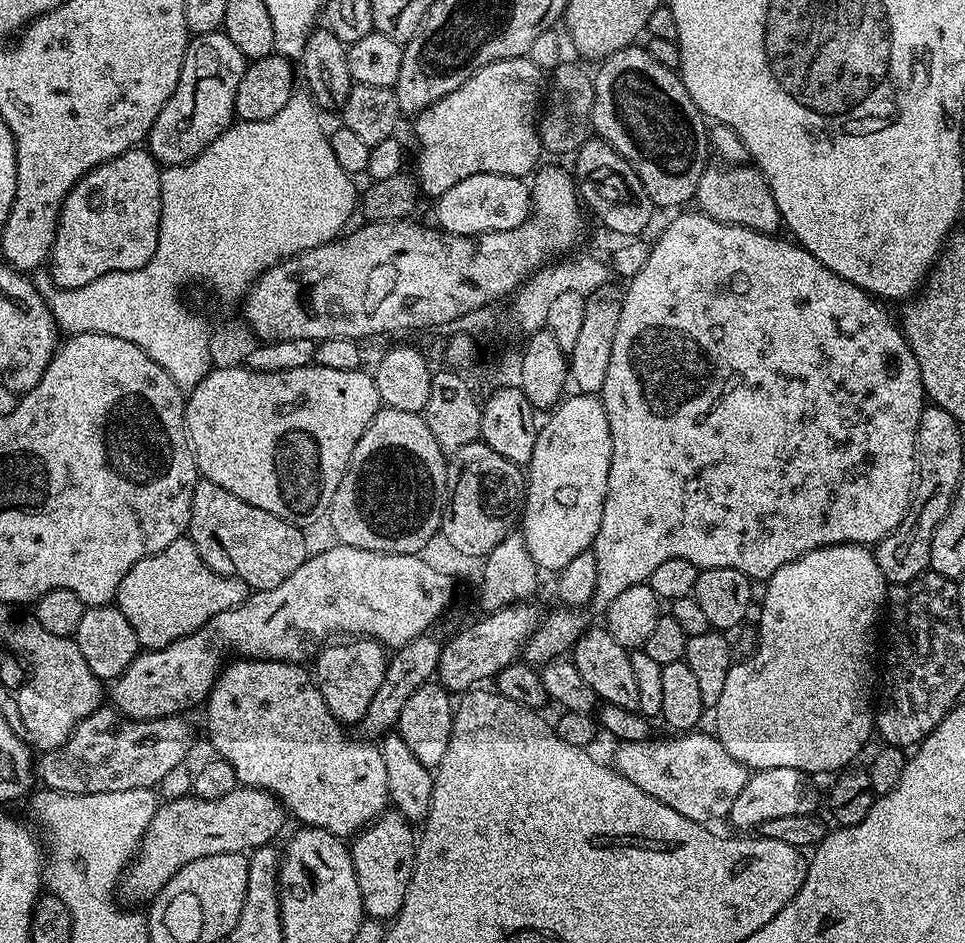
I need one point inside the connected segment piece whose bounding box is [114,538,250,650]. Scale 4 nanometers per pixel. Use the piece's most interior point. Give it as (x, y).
(172, 594)

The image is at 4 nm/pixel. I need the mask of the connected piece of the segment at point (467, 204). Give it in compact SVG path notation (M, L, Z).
M470 174L446 194L435 197L436 220L441 232L459 236L479 236L481 232L514 230L528 220L532 207L532 193L529 185L519 176L506 174Z

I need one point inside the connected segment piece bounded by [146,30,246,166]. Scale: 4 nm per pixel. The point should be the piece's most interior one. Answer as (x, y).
(202, 107)

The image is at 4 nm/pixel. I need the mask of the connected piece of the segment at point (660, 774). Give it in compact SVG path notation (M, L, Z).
M693 730L687 734L677 735L677 740L626 740L619 745L616 752L616 761L614 767L620 775L625 776L638 790L650 794L650 798L658 798L670 810L678 810L682 818L690 818L694 822L708 826L713 822L711 820L723 821L727 817L730 806L734 806L734 798L742 794L742 786L746 786L750 775L750 769L738 758L730 758L726 754L726 746L716 739L715 735L708 736L701 730Z

